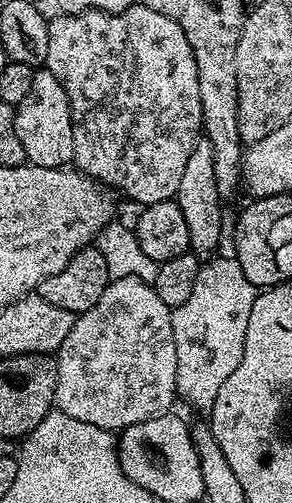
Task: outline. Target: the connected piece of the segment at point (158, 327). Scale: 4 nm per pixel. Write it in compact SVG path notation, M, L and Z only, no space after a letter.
M119 277L110 280L107 291L103 291L103 295L99 295L99 303L95 303L95 307L91 307L74 320L71 332L67 334L67 339L63 339L60 349L55 354L57 363L56 408L62 409L67 415L71 415L71 419L79 419L79 423L91 423L91 427L110 431L120 431L135 423L143 423L147 419L158 417L160 413L170 412L174 408L173 397L175 401L178 396L177 360L175 359L175 335L171 327L172 318L173 314L167 307L167 303L163 303L163 299L159 299L159 295L150 282L140 281L134 277Z

